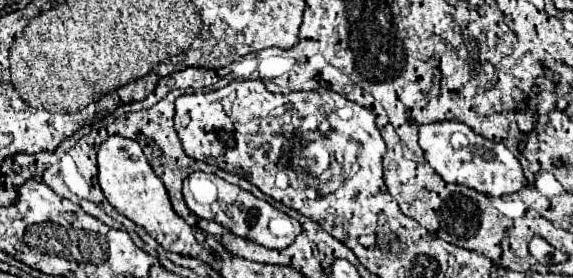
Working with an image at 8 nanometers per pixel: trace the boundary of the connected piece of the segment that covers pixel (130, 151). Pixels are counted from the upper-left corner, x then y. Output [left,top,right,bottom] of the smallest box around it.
[98,135,202,257]

